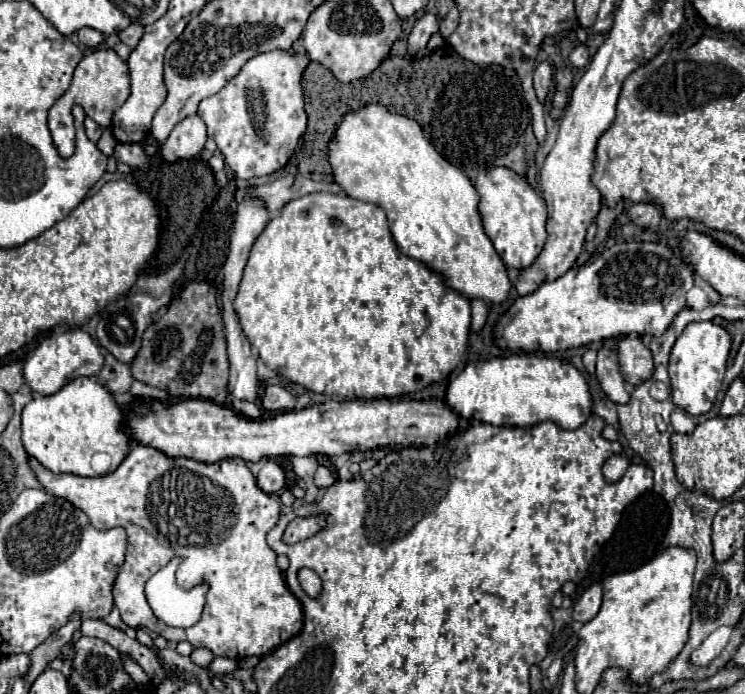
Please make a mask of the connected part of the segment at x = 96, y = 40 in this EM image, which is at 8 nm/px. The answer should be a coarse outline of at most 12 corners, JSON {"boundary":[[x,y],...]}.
{"boundary":[[89,27],[81,29],[79,41],[95,49],[103,43],[103,35]]}

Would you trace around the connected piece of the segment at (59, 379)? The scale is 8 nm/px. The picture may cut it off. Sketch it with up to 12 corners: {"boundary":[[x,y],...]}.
{"boundary":[[83,329],[51,335],[23,375],[41,395],[95,377],[105,357]]}

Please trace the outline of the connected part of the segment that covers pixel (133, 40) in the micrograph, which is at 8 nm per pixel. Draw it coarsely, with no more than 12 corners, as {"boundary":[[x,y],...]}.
{"boundary":[[129,25],[119,33],[125,45],[135,47],[143,37],[143,25]]}

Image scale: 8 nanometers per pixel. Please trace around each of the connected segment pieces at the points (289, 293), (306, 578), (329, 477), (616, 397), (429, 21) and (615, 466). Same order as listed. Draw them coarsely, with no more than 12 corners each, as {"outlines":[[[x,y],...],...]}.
{"outlines":[[[311,193],[269,219],[235,309],[307,391],[443,381],[469,299],[385,211]],[[299,571],[301,589],[317,599],[323,583],[315,571]],[[319,465],[315,485],[329,487],[335,483],[334,474]],[[615,351],[597,353],[597,379],[617,405],[629,403]],[[423,13],[407,39],[407,51],[425,49],[439,33],[439,17]],[[623,455],[605,461],[603,475],[609,483],[617,483],[629,467]]]}

